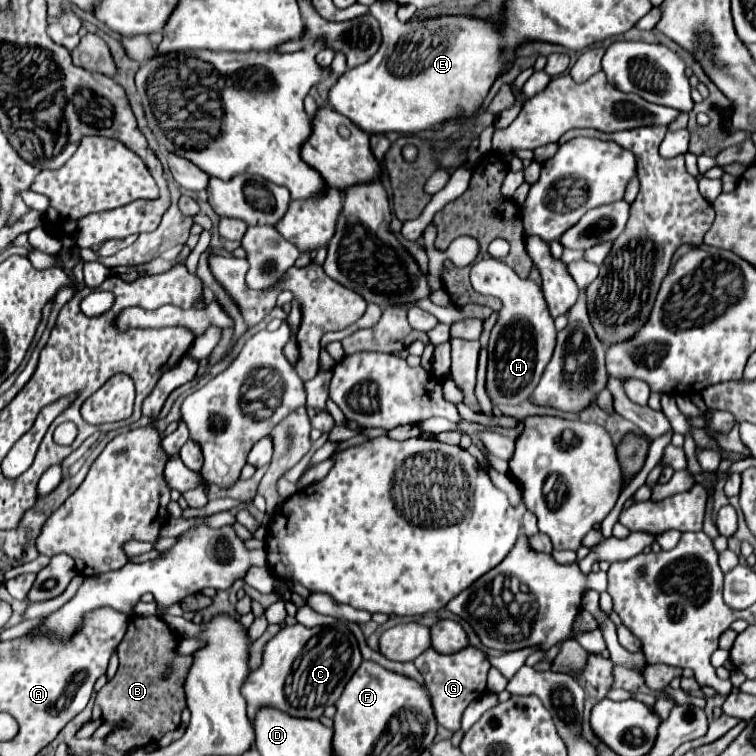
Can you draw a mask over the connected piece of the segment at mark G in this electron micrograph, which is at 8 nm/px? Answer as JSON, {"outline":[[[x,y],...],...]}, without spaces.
{"outline":[[[471,645],[457,653],[451,653],[451,655],[441,655],[435,649],[427,649],[413,663],[425,679],[425,687],[431,695],[431,705],[433,705],[437,723],[449,731],[457,731],[465,707],[471,701],[483,697],[483,693],[487,689],[487,671],[491,669],[489,655]]]}

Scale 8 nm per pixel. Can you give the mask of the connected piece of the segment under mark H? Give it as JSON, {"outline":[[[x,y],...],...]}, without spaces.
{"outline":[[[483,259],[471,267],[471,285],[477,293],[489,293],[503,301],[499,321],[489,339],[489,363],[487,363],[487,395],[495,405],[521,405],[531,399],[535,385],[539,383],[547,363],[555,349],[555,325],[549,315],[545,297],[531,279],[519,279],[519,275],[497,259]]]}

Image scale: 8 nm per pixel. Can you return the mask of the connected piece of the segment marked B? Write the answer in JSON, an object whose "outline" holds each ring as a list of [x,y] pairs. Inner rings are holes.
{"outline":[[[131,617],[127,633],[119,645],[119,669],[113,679],[97,693],[103,721],[117,723],[105,737],[105,745],[115,747],[119,753],[157,743],[167,731],[175,731],[185,709],[183,681],[191,667],[191,655],[181,657],[175,653],[179,639],[159,617]],[[171,663],[171,677],[167,665]]]}

